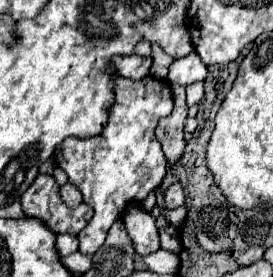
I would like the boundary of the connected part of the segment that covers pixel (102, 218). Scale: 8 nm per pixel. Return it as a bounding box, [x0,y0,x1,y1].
[54,76,172,256]

